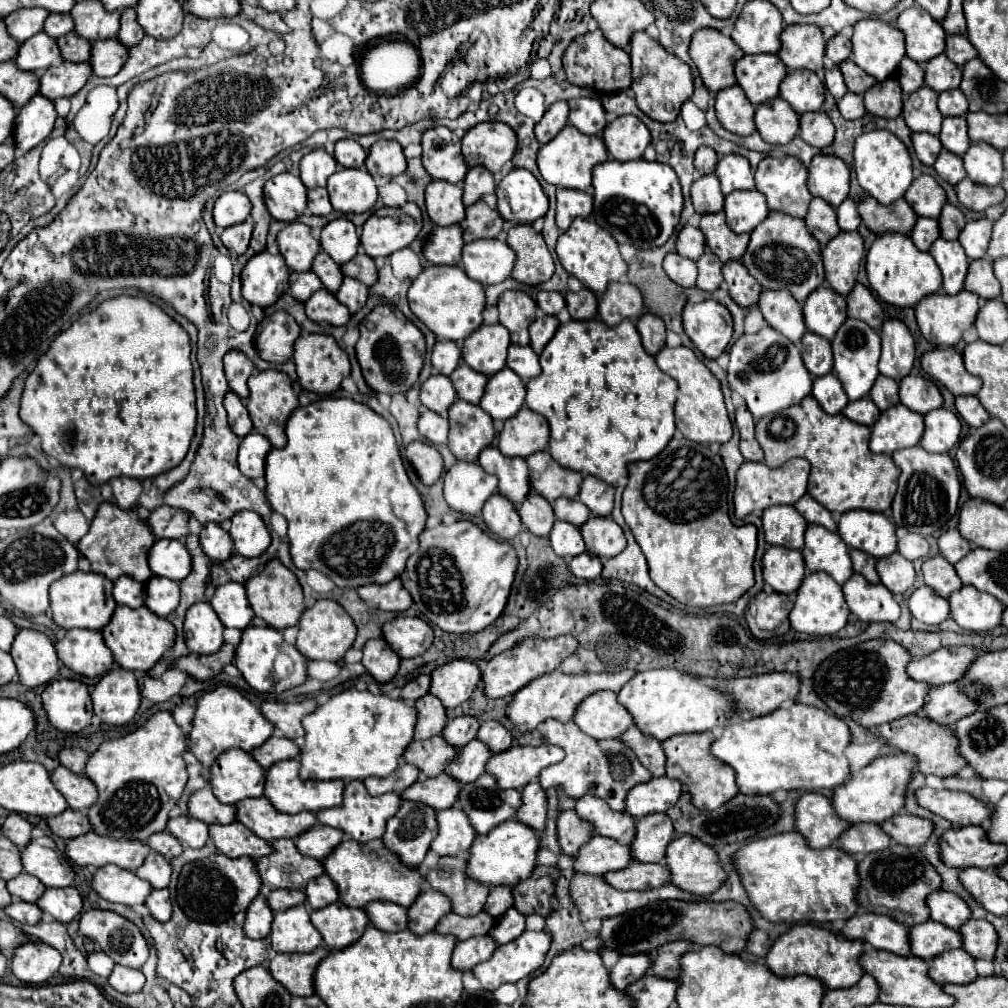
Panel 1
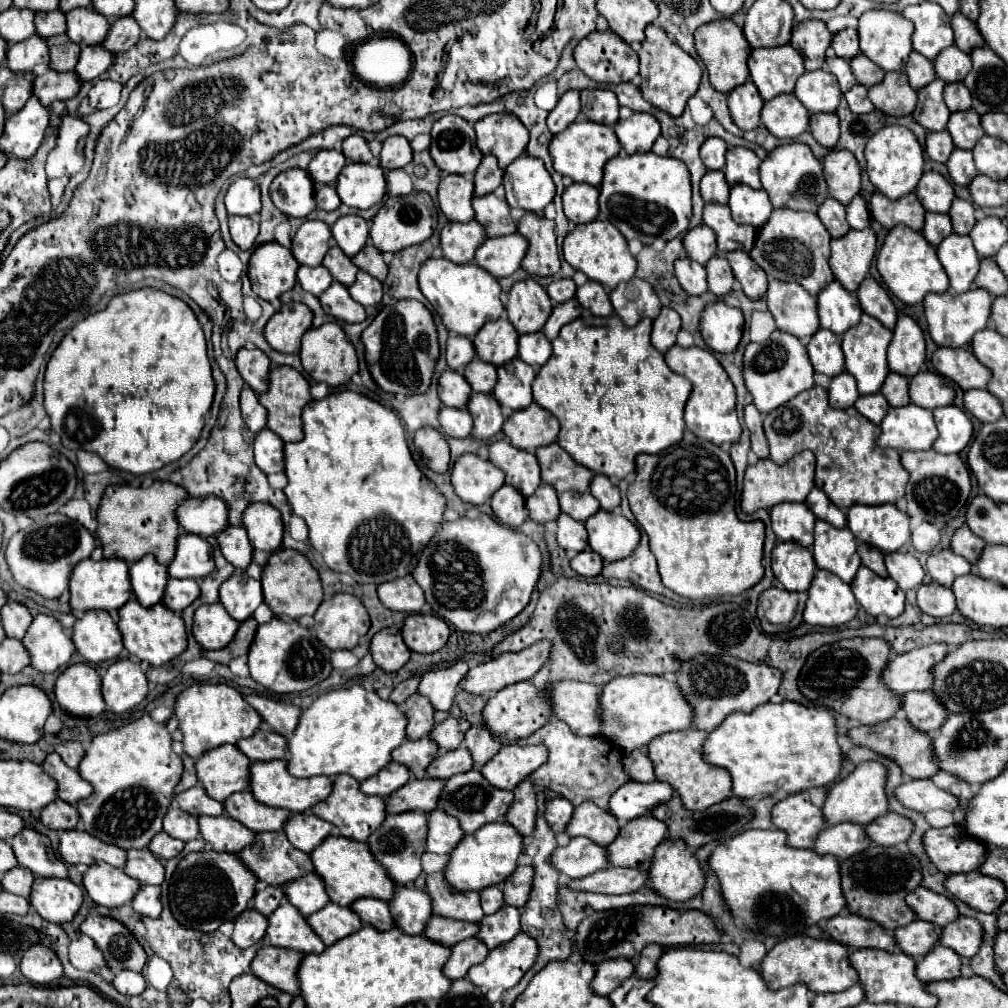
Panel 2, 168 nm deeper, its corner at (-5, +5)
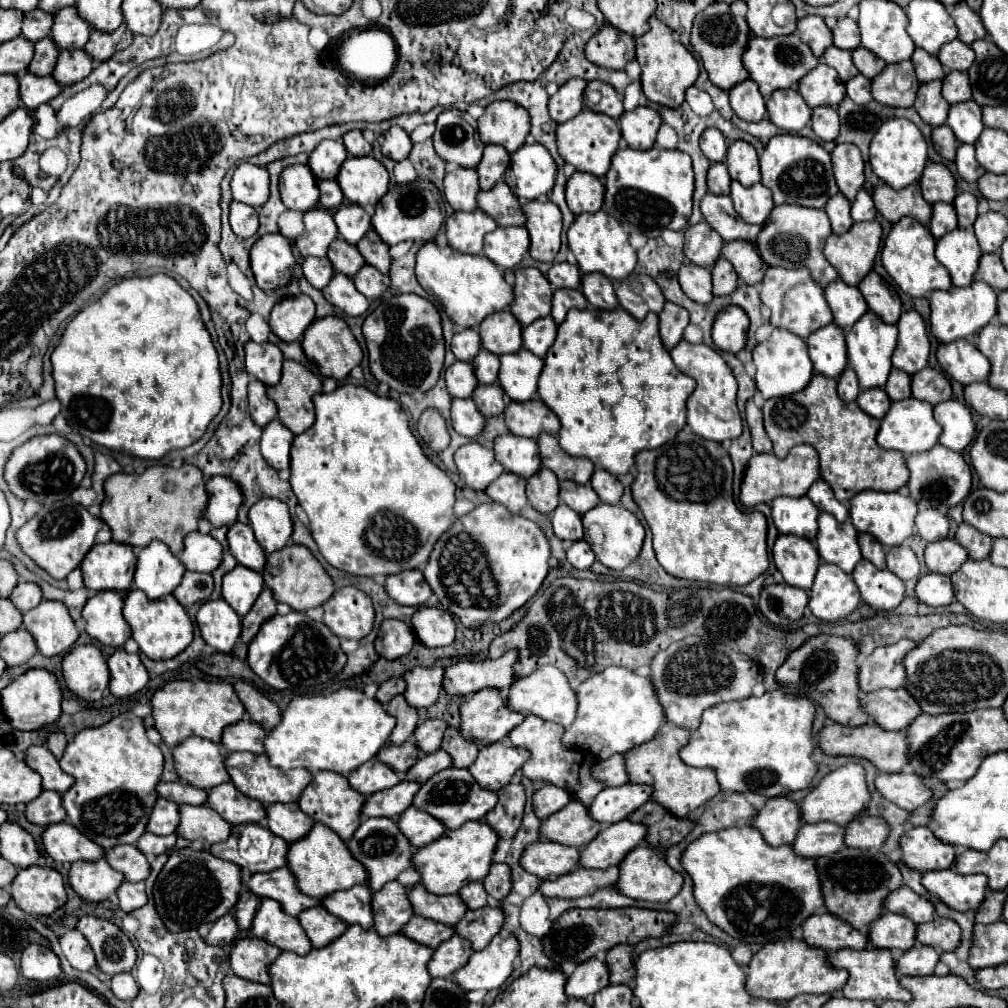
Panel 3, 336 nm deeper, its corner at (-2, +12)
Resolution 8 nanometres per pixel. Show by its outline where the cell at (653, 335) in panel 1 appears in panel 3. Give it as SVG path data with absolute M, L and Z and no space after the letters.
M666 303L664 311L658 315L660 317L660 337L664 347L670 351L672 347L676 347L682 341L682 333L686 329L688 321L688 313L676 305L676 303Z

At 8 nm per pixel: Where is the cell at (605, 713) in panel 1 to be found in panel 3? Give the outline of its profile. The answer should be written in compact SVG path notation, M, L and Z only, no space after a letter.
M540 667L540 669L536 669L536 673L516 679L510 685L510 691L506 695L506 705L512 711L518 711L522 715L526 715L526 713L536 715L544 721L554 721L568 729L568 725L572 725L572 721L576 717L578 703L576 703L576 693L570 689L564 673L560 673L556 667Z

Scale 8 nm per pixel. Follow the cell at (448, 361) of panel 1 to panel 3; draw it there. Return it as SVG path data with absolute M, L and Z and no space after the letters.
M462 329L456 331L452 337L452 353L460 361L472 361L480 347L480 335L476 329Z

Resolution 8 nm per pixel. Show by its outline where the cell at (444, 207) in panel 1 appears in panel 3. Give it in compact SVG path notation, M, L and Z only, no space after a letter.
M458 167L444 177L444 195L454 211L474 211L480 191L476 169Z

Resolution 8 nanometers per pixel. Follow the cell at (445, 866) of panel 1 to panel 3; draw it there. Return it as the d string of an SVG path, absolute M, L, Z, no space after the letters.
M416 885L408 891L408 901L414 909L414 915L428 917L430 921L444 923L448 927L456 925L460 917L464 917L466 907L460 897L456 895L432 895L422 885Z

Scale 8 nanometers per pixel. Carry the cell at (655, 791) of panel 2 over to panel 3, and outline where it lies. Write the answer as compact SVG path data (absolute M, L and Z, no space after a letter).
M620 785L620 787L608 787L602 789L592 805L588 807L590 817L596 823L616 823L626 819L632 811L636 811L640 805L644 805L652 795L652 787L648 785Z

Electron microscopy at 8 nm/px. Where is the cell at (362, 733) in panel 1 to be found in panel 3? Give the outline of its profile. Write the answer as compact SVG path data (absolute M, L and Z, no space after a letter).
M342 687L334 693L316 695L316 697L294 697L290 705L280 715L280 725L272 729L264 739L264 753L268 755L270 763L278 769L294 769L304 767L308 771L334 771L340 775L348 775L362 763L376 757L382 745L388 741L396 719L390 717L384 707L376 699L368 699L362 691L352 687Z

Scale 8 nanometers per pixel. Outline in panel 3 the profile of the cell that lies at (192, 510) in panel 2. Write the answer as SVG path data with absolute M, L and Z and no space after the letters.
M212 477L206 481L206 489L210 499L204 517L214 527L236 523L236 515L244 499L236 481L232 481L230 477Z

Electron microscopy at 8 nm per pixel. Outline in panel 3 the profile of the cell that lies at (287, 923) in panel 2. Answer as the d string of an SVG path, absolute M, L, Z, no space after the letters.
M272 899L260 901L260 909L256 911L250 933L268 941L270 945L276 945L280 951L306 955L312 949L310 939L304 935L296 917L288 917Z

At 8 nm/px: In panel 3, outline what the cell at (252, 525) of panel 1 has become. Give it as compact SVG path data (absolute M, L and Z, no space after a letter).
M260 499L250 507L248 517L254 529L256 541L264 547L266 553L274 553L286 547L294 531L288 505L276 499Z

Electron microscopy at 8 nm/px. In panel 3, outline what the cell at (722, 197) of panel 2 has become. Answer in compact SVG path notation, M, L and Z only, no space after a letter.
M712 163L708 169L708 189L716 195L728 195L730 193L730 173L724 163Z

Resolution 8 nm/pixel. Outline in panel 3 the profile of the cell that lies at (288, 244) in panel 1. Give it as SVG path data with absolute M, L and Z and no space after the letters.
M312 209L304 213L304 233L296 239L302 257L326 257L330 243L338 237L336 223L326 209Z

